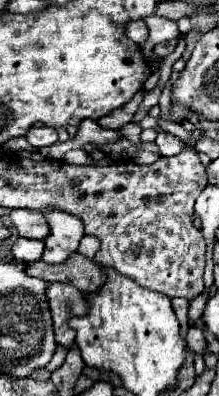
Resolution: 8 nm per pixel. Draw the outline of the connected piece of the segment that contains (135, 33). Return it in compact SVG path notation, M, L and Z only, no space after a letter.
M140 20L140 22L130 22L126 34L128 34L136 44L142 44L142 42L148 38L148 26L146 26L146 22L142 22L142 20Z

